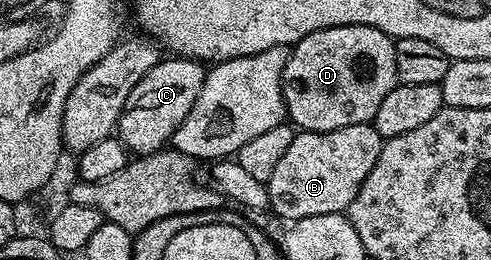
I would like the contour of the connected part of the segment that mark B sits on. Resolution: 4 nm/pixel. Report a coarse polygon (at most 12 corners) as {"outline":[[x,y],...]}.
{"outline":[[373,122],[299,130],[265,184],[285,221],[345,212],[380,157]]}

